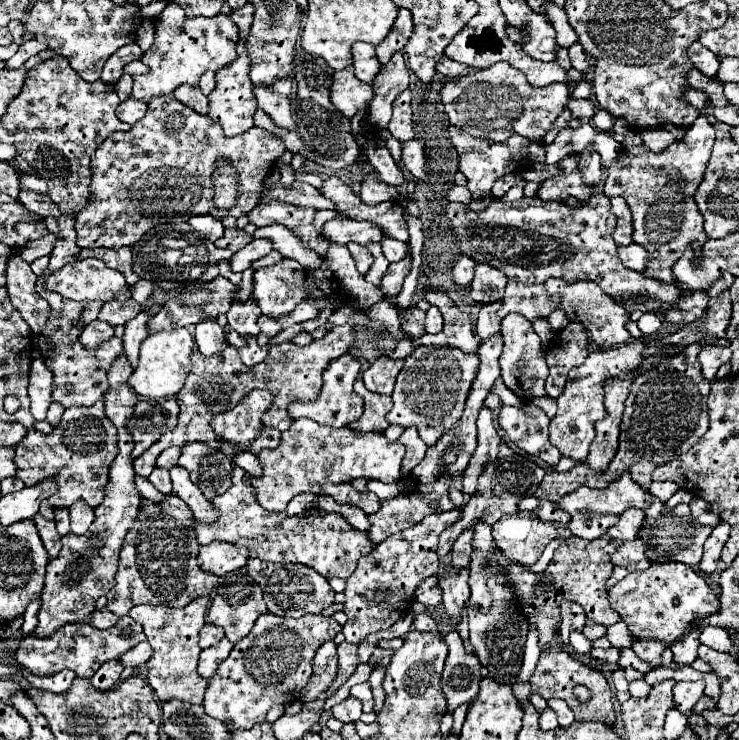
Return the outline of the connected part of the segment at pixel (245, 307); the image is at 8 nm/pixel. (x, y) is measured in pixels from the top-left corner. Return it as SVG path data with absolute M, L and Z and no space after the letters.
M252 295L247 303L233 303L229 313L227 313L227 319L229 319L229 325L239 333L239 335L255 335L259 333L259 325L257 325L257 319L261 315L261 311L257 309L255 296Z

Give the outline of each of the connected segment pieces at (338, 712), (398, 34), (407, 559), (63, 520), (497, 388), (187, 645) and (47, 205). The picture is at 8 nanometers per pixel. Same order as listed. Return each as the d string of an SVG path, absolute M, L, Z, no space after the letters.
M349 697L349 699L341 701L331 711L333 711L333 717L339 719L339 721L343 721L343 723L347 723L347 721L359 721L359 717L363 713L361 711L361 701L357 701L355 697Z
M403 7L403 9L399 9L397 21L395 21L389 37L385 37L385 41L375 47L381 65L385 65L395 51L401 51L407 45L411 33L413 33L413 17L411 17L409 9Z
M457 509L447 513L429 515L413 527L387 537L381 541L373 553L359 559L355 573L347 579L345 587L345 615L347 623L343 625L345 641L361 643L367 635L389 629L397 619L403 617L405 611L411 609L413 593L427 577L439 573L439 557L437 557L437 539L445 527L455 523L461 517Z
M55 509L55 523L57 523L59 535L67 535L69 533L69 511L67 509Z
M499 377L499 379L495 381L495 385L493 385L493 393L497 393L497 395L501 397L503 405L523 405L523 399L517 397L517 395L501 381L501 377Z
M197 597L183 609L171 607L153 607L153 605L137 605L131 609L131 617L143 625L147 635L147 643L153 649L153 657L145 663L149 669L147 681L157 693L161 701L179 699L191 705L201 705L207 679L197 673L197 659L201 653L199 631L205 625L205 611L207 611L209 597Z
M21 189L19 191L19 199L21 203L31 211L31 213L37 213L41 217L59 217L61 211L55 203L49 198L48 195L43 193L35 193L35 191L27 191L27 189Z

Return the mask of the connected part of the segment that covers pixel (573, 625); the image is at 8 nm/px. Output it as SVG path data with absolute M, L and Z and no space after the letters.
M569 601L561 603L561 627L559 627L559 635L561 635L561 639L563 639L565 645L569 645L569 633L573 629L583 631L585 623L587 623L587 617L585 617L581 605L569 603Z

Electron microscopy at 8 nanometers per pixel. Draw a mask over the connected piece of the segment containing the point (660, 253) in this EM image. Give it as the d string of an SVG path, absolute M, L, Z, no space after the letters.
M699 115L691 127L687 127L681 141L675 141L661 153L653 153L641 147L623 149L613 161L603 193L607 197L621 195L633 213L633 241L649 251L649 265L643 275L675 283L671 265L681 257L685 245L703 245L707 239L703 233L703 215L693 199L707 161L711 157L711 147L715 143L715 127L709 123L707 115Z

